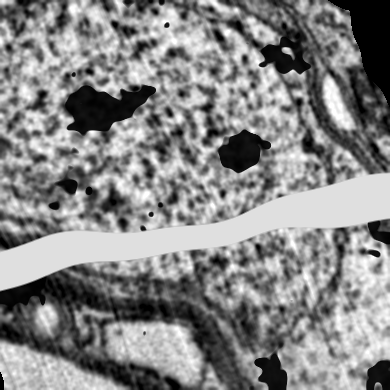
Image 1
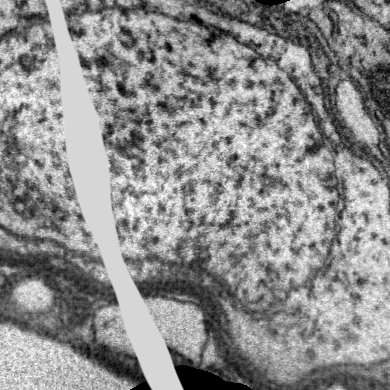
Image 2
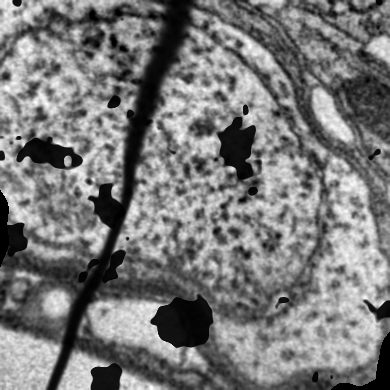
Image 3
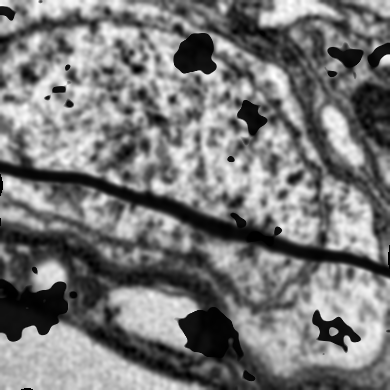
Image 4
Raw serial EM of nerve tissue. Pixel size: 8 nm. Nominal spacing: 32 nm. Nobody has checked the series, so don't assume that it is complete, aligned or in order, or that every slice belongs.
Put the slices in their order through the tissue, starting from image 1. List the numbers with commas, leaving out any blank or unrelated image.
1, 3, 2, 4

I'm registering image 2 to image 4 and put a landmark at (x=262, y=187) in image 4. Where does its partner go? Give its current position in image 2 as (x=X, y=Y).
(x=276, y=151)

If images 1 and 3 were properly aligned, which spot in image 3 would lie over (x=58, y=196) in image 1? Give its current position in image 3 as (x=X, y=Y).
(x=87, y=219)

